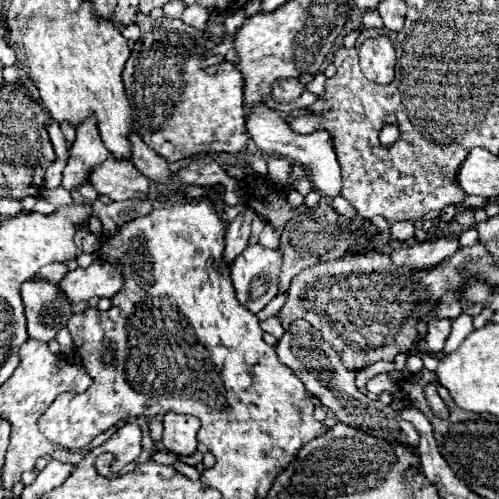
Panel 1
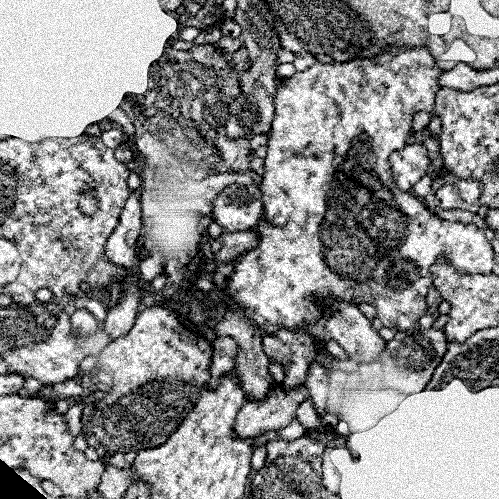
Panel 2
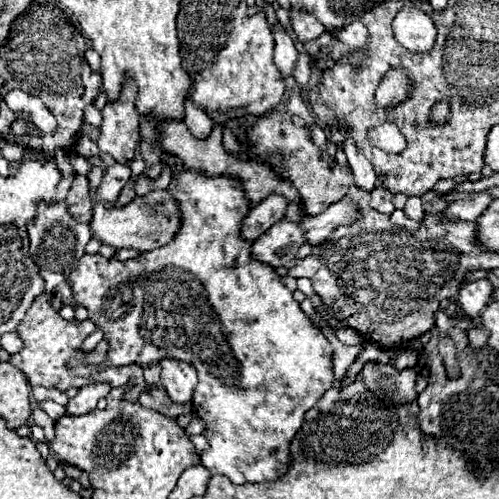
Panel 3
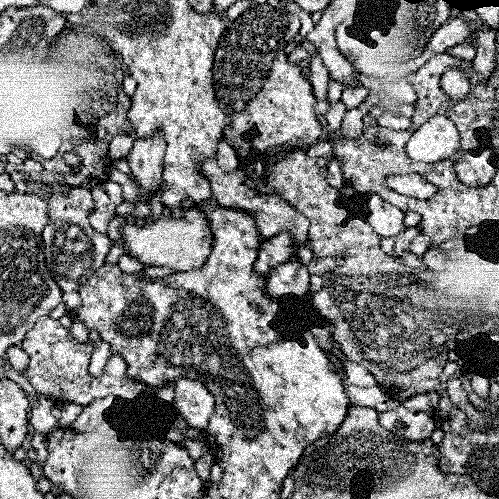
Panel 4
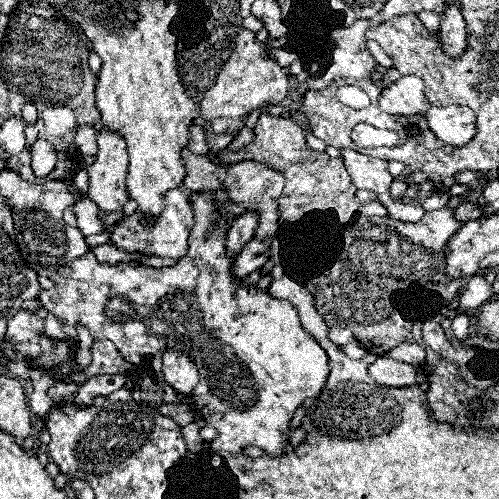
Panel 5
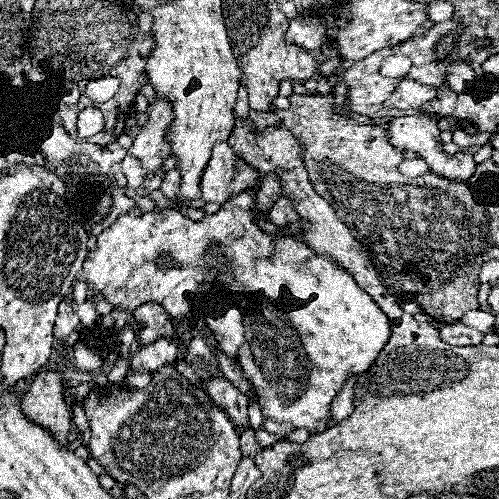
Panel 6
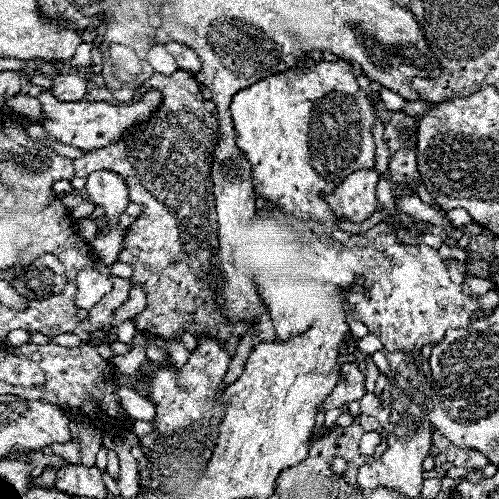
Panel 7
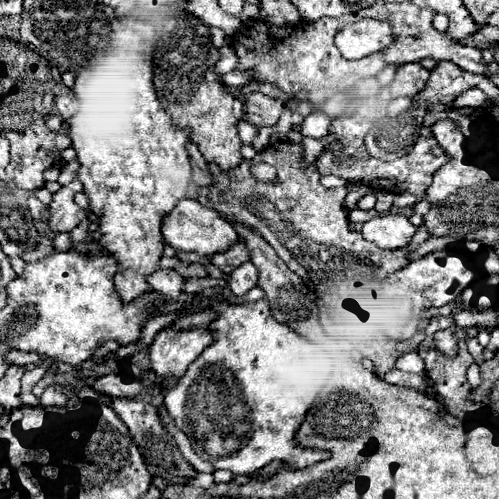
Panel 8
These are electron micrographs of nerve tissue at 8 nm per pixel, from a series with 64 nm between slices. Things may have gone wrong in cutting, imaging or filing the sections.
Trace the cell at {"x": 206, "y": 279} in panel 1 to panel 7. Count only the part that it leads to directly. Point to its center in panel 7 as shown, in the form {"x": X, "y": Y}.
{"x": 282, "y": 123}

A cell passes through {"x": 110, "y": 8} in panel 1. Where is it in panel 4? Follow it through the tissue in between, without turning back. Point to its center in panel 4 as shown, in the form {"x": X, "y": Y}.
{"x": 201, "y": 0}

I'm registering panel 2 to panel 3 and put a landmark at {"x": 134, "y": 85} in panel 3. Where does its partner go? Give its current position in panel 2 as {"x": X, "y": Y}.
{"x": 247, "y": 415}

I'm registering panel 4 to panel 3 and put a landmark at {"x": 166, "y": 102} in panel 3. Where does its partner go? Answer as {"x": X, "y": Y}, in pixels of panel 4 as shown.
{"x": 196, "y": 132}

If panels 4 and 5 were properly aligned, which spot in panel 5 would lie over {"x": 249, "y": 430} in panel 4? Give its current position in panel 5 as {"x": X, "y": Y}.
{"x": 236, "y": 393}

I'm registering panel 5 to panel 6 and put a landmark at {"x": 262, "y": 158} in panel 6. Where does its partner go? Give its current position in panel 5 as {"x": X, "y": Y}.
{"x": 230, "y": 202}

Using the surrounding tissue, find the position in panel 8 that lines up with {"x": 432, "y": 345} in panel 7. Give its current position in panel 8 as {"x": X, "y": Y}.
{"x": 18, "y": 280}

